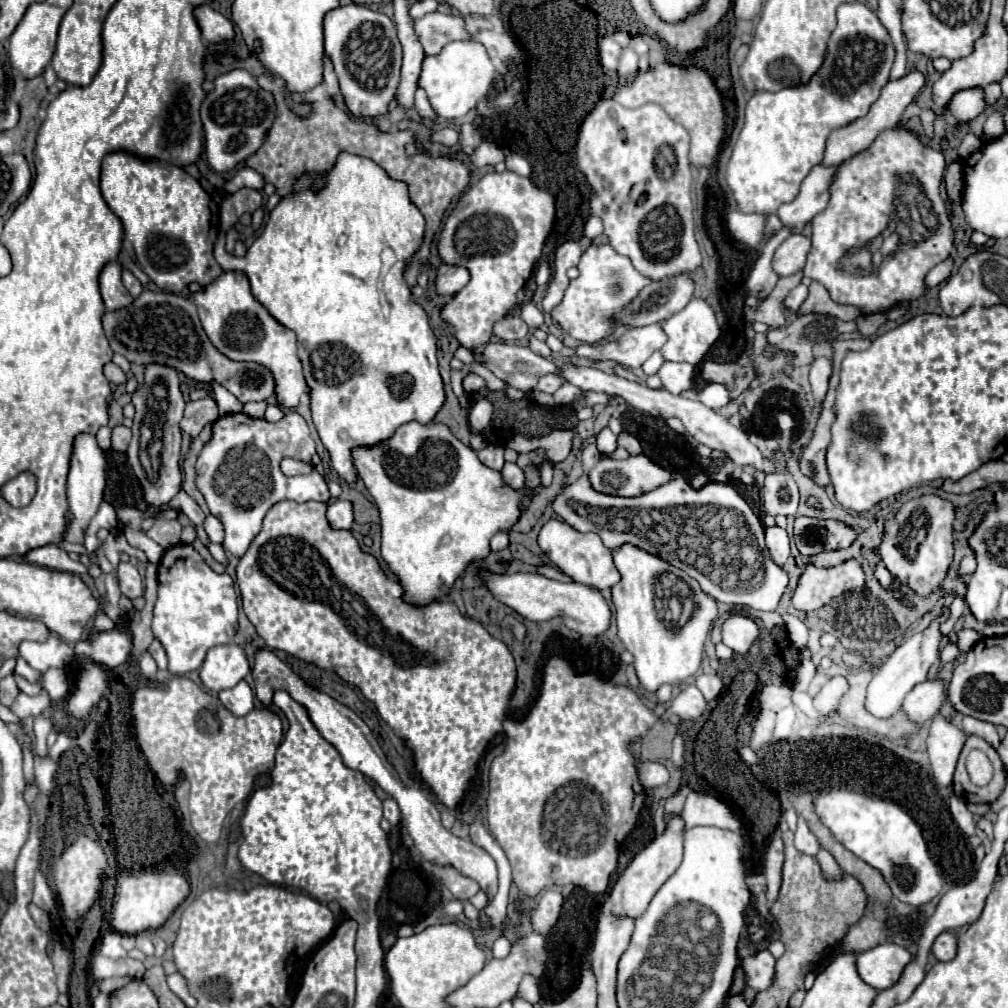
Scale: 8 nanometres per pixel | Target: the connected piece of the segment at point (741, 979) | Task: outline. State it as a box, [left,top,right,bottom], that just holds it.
[730,966,746,996]

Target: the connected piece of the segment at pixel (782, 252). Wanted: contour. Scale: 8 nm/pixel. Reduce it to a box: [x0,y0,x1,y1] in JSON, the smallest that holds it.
[772,234,810,276]

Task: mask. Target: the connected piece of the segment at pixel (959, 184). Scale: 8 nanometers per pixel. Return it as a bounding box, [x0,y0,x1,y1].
[944,162,964,204]

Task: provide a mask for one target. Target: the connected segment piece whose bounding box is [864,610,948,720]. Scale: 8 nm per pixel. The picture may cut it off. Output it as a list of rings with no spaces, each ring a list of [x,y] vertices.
[[[944,610],[944,616],[936,618],[932,622],[932,626],[920,634],[914,634],[912,638],[908,638],[902,646],[898,646],[892,656],[886,660],[886,664],[880,666],[880,672],[870,680],[868,684],[868,692],[866,692],[866,702],[864,702],[864,708],[876,716],[876,718],[892,718],[900,706],[902,706],[902,700],[904,696],[914,690],[916,684],[924,682],[926,676],[928,676],[928,670],[930,666],[938,660],[938,654],[940,654],[940,642],[942,642],[942,634],[940,634],[940,624],[948,618],[948,610]]]

